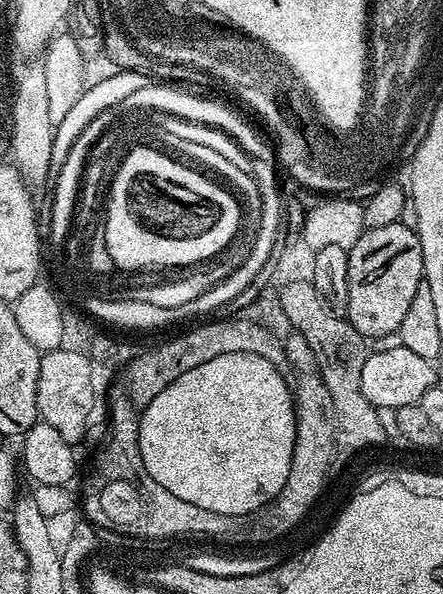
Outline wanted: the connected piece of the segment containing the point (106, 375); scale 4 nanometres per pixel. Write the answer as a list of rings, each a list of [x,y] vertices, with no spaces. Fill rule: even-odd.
[[[54,348],[39,357],[37,378],[37,410],[39,420],[53,426],[61,438],[72,446],[79,446],[83,436],[95,432],[109,420],[109,393],[113,387],[112,369],[85,354]]]

